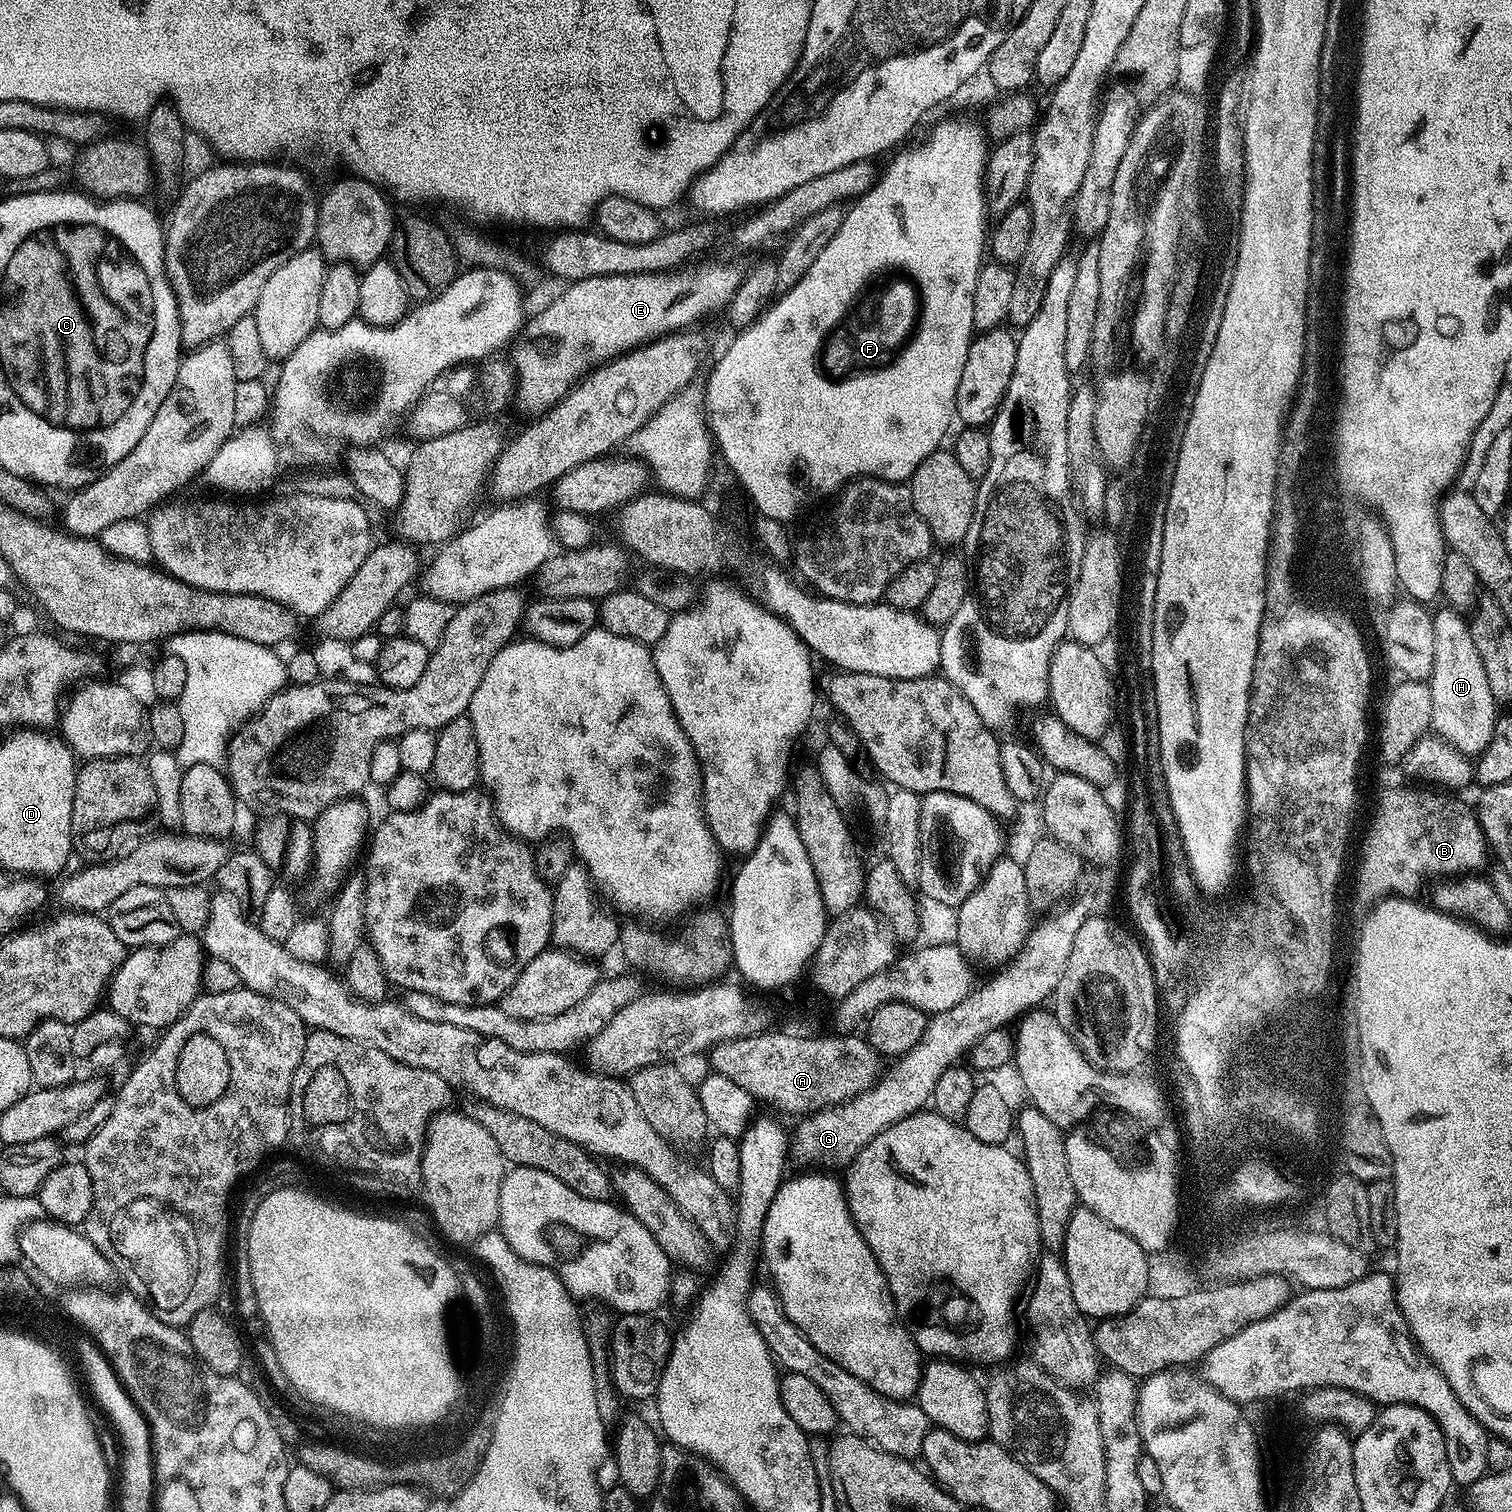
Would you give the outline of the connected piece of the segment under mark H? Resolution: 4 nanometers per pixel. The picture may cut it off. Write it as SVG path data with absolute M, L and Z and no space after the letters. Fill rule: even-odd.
M1444 606L1440 613L1436 612L1432 617L1434 662L1430 687L1434 710L1432 711L1431 731L1445 743L1456 748L1461 755L1476 758L1486 750L1486 746L1494 734L1494 726L1498 719L1498 705L1494 694L1490 694L1490 682L1486 682L1486 669L1482 667L1482 658L1478 658L1478 646L1474 646L1474 638L1468 629L1469 621L1465 617L1463 620L1460 616L1463 615L1459 611Z

